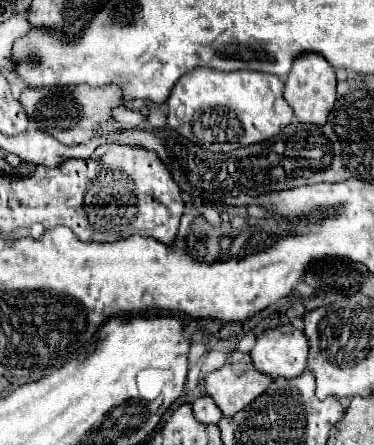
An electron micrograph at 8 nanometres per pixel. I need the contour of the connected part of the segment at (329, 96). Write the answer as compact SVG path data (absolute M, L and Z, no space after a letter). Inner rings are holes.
M304 53L296 57L292 71L286 79L284 99L294 109L294 115L300 123L324 125L336 103L336 75L332 65L328 65L328 61L324 61L324 57L320 57L318 53Z

